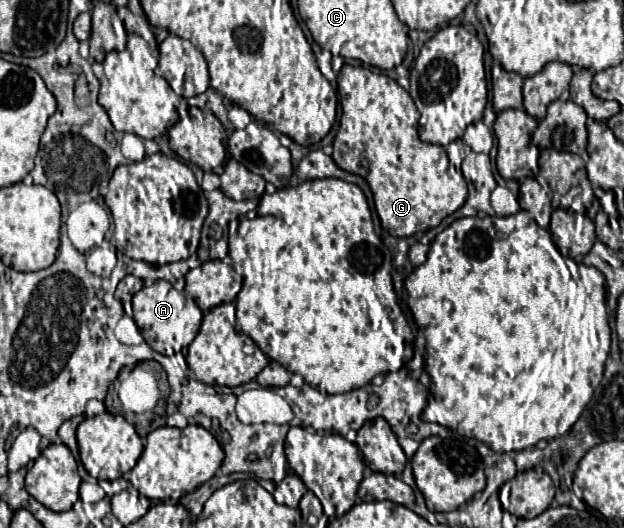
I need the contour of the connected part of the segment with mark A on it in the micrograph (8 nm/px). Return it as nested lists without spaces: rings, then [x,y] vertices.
[[[156,281],[150,287],[142,287],[134,295],[132,307],[134,307],[134,321],[142,337],[154,351],[162,355],[174,355],[184,347],[188,347],[202,323],[202,311],[192,301],[192,297],[186,297],[183,291],[177,291],[168,281]]]

